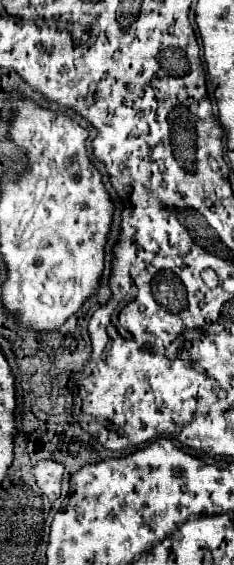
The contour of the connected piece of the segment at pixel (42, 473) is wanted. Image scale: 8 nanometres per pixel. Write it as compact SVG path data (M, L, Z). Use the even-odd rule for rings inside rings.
M42 460L34 466L34 476L36 476L36 484L40 486L40 490L54 502L60 496L60 482L62 482L62 474L64 474L64 466L52 460Z

